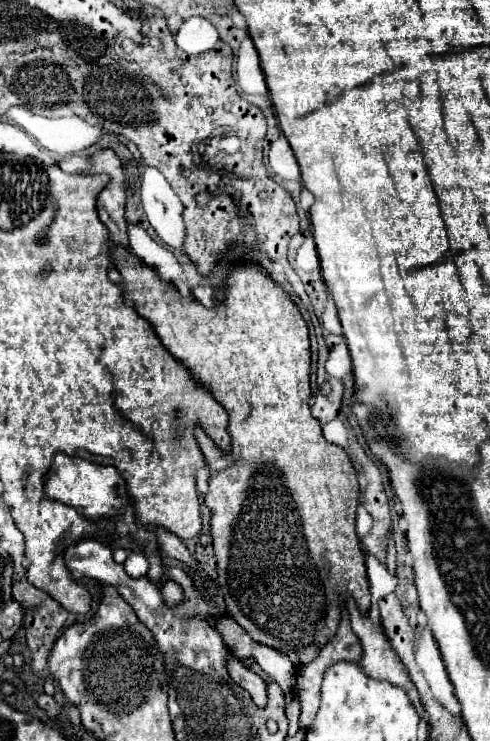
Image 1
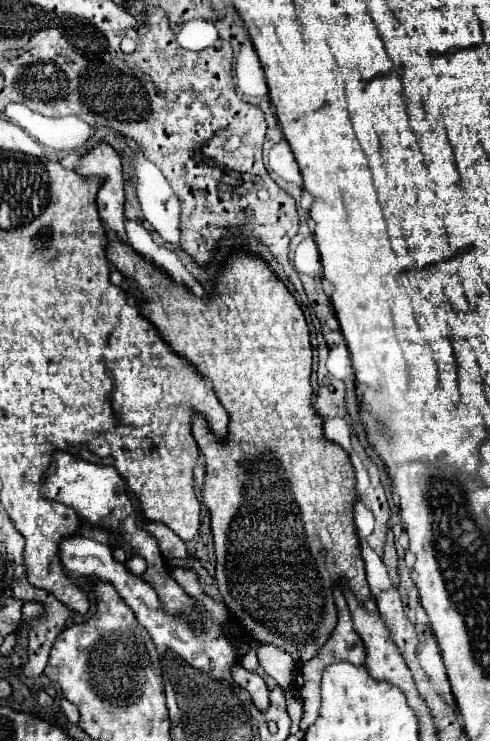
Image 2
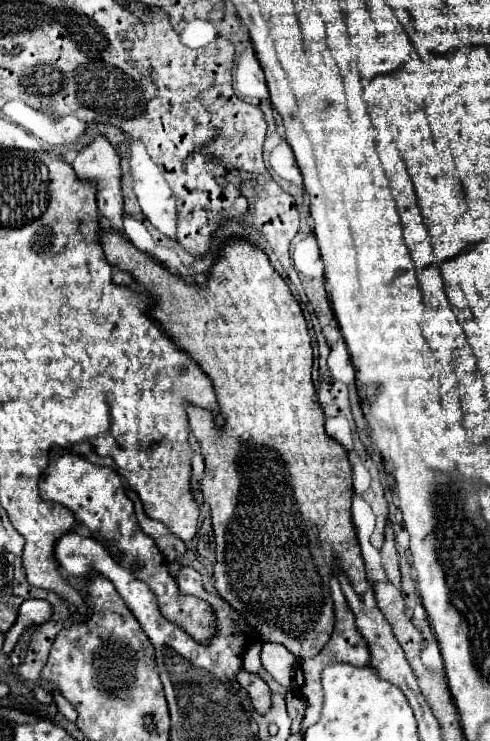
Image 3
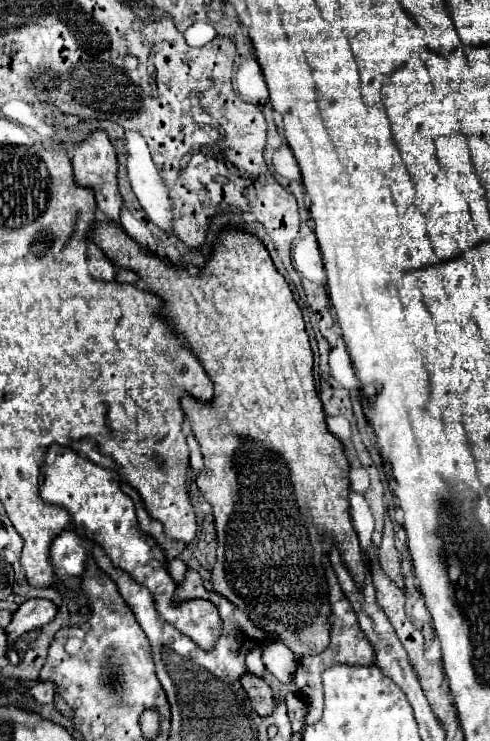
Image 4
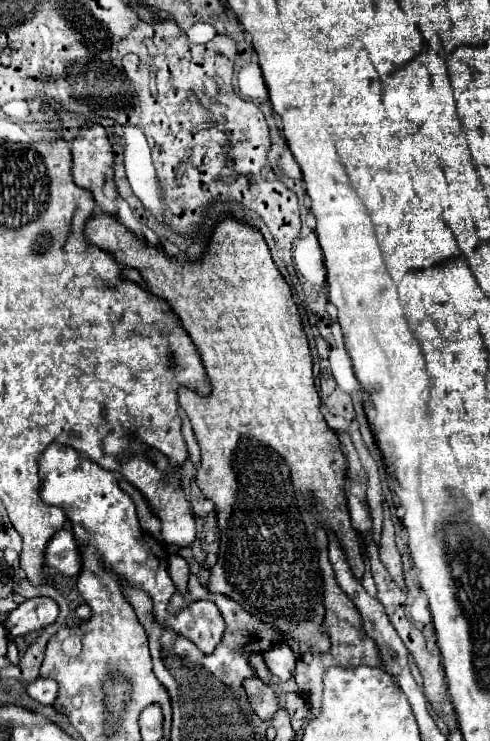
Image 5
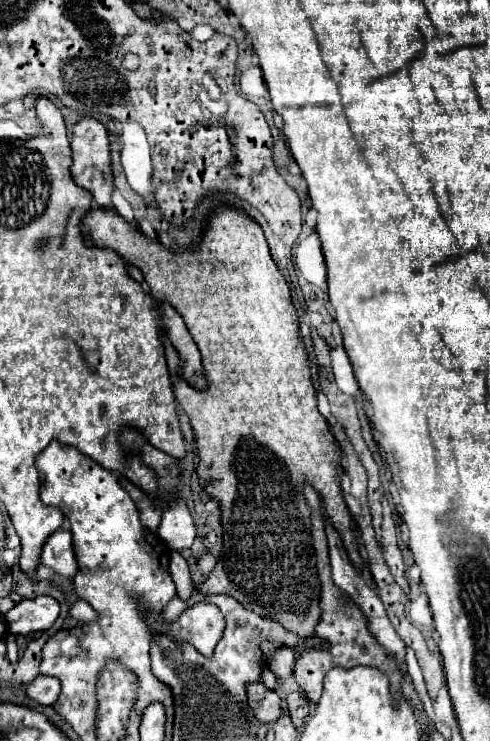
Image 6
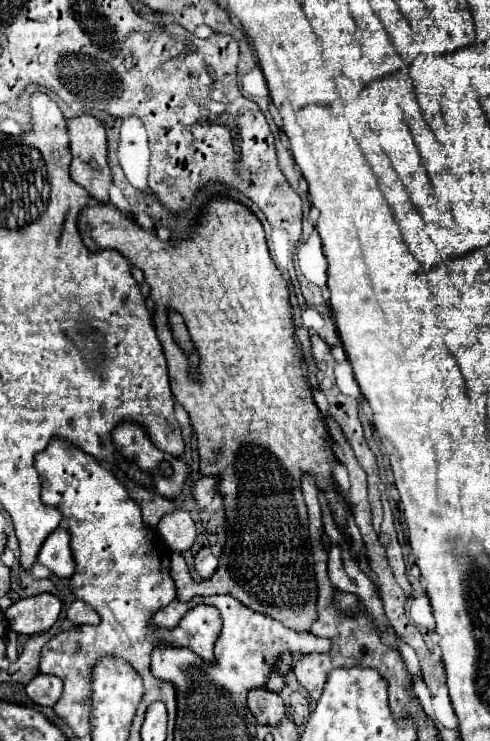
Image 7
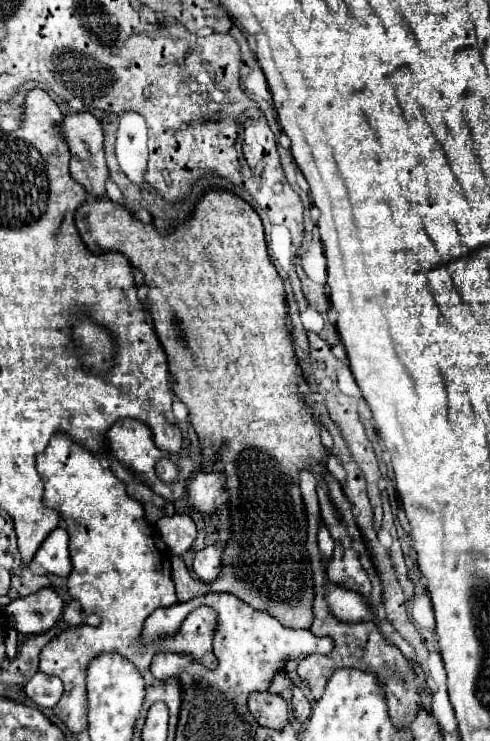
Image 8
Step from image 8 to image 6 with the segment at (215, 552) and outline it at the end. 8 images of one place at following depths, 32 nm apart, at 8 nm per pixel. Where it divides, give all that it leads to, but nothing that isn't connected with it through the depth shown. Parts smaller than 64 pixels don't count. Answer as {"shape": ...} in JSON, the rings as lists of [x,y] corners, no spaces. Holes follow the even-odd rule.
{"shape":[[[204,550],[202,556],[200,556],[196,562],[198,562],[202,574],[206,574],[206,576],[208,576],[208,574],[214,570],[214,566],[216,566],[216,558],[214,558],[212,552],[208,552],[208,550]]]}

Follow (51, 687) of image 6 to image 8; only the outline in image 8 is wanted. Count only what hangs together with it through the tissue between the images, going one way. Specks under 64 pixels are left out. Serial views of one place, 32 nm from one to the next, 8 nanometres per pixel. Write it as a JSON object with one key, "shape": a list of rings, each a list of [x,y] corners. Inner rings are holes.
{"shape":[[[36,672],[36,676],[32,676],[32,680],[24,686],[24,692],[38,706],[52,708],[62,696],[62,684],[60,684],[60,680],[56,676],[50,676],[50,674],[44,674],[44,672]]]}

